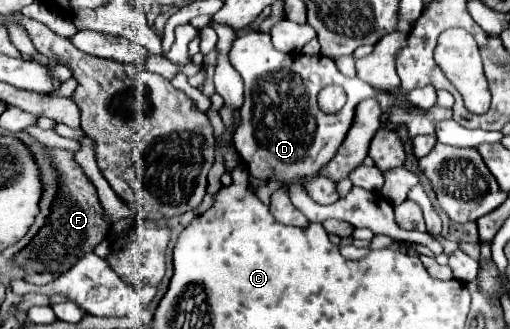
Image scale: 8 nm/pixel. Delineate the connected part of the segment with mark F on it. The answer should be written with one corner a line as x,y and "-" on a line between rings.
54,148
52,150
52,160
60,172
62,180
62,190
52,206
52,214
48,224
40,230
40,234
32,240
30,246
26,246
18,256
16,264
22,266
26,272
66,272
82,254
92,252
96,244
100,244
108,230
110,224
104,220
104,210
100,206
100,200
96,196
94,184
84,176
82,168
74,162
74,154
68,150

